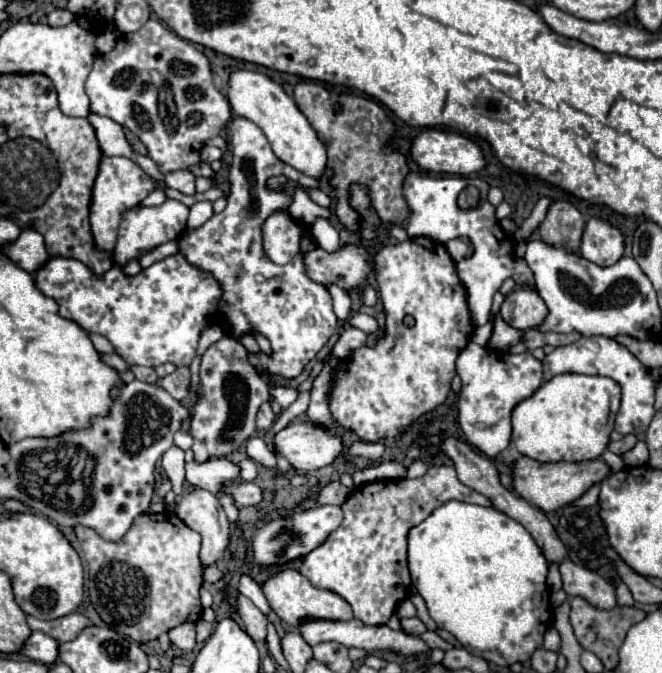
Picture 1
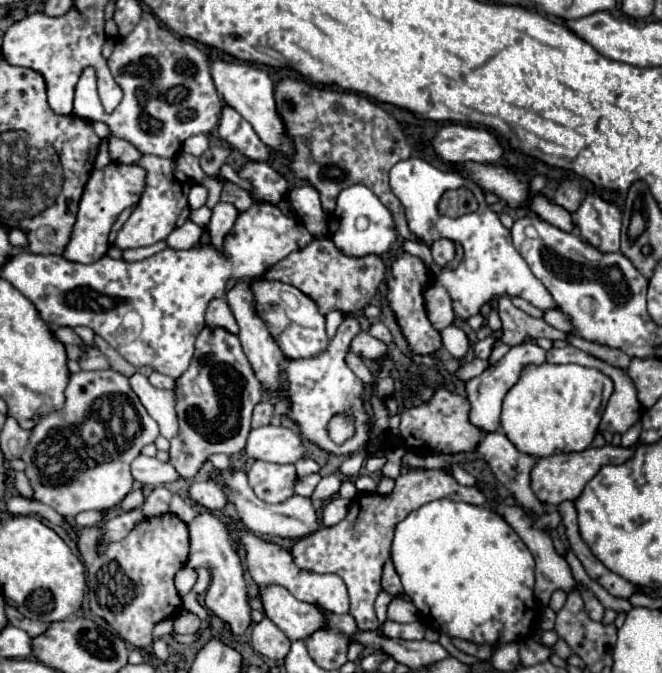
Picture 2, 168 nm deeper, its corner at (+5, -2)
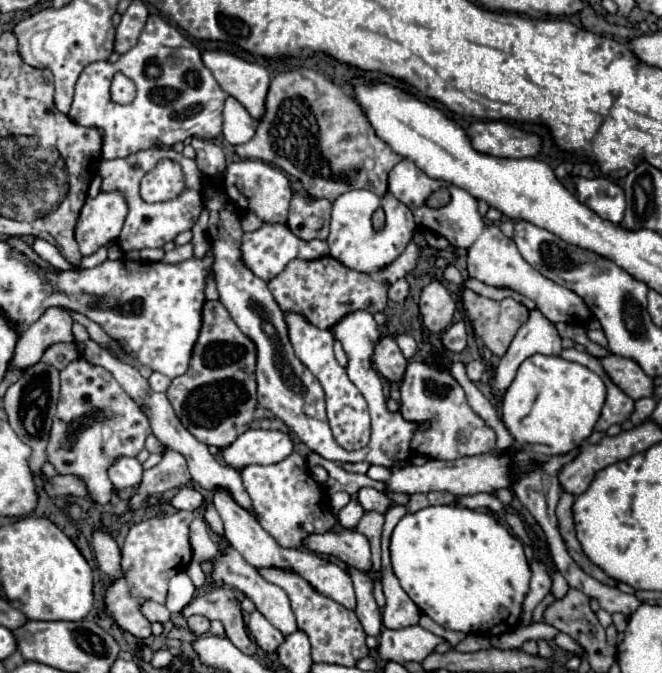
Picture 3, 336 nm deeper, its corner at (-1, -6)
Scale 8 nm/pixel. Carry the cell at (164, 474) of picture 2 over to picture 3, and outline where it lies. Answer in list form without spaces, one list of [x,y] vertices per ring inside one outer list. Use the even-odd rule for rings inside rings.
[[[120,456],[118,460],[114,460],[114,464],[110,466],[110,482],[114,484],[116,490],[122,488],[134,488],[140,484],[142,480],[142,464],[136,458],[126,458]]]

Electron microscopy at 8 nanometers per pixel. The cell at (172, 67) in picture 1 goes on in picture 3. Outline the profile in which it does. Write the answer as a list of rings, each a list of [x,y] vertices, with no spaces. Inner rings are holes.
[[[152,14],[148,16],[148,22],[140,34],[138,44],[126,54],[122,54],[118,62],[94,62],[84,68],[84,72],[76,82],[76,94],[68,116],[80,126],[94,126],[102,130],[104,134],[102,156],[112,160],[112,158],[130,156],[138,150],[156,148],[158,144],[172,146],[176,142],[184,142],[190,136],[216,138],[222,132],[222,108],[226,96],[228,94],[218,86],[212,72],[202,64],[200,50],[188,38],[184,38],[174,26],[170,26],[162,16]],[[116,72],[122,72],[136,84],[136,98],[126,106],[114,104],[110,98],[110,84]]]

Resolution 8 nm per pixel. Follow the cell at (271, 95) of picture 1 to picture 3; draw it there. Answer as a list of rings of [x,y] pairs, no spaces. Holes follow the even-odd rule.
[[[204,50],[202,52],[202,62],[214,74],[220,88],[226,94],[234,96],[250,112],[252,118],[258,120],[264,114],[264,100],[266,100],[266,92],[268,92],[271,82],[270,73],[264,65],[242,60],[240,56],[236,56],[232,52],[226,52],[226,50]]]

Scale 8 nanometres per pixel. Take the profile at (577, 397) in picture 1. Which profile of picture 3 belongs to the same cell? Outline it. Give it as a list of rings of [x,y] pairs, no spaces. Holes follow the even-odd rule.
[[[534,354],[526,358],[512,384],[504,392],[502,398],[502,422],[508,428],[508,432],[514,436],[514,440],[530,454],[538,456],[556,456],[556,454],[566,454],[574,448],[578,448],[594,430],[594,424],[598,422],[602,404],[606,398],[606,388],[604,382],[600,380],[598,374],[590,372],[582,364],[574,364],[568,360],[562,360],[562,356],[544,356],[544,354]]]

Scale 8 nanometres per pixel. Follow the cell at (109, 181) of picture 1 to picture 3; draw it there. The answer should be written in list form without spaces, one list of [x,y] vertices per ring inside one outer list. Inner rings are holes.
[[[100,192],[96,198],[86,200],[84,208],[80,210],[78,224],[76,224],[76,242],[78,242],[80,252],[84,256],[90,256],[98,248],[102,248],[108,242],[116,240],[118,234],[120,234],[120,230],[122,230],[126,214],[128,214],[128,206],[126,206],[126,200],[122,198],[120,192]]]

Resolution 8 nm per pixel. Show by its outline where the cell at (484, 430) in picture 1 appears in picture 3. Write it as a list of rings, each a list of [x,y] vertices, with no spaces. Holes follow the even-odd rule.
[[[538,308],[532,310],[528,322],[518,328],[514,340],[508,346],[508,352],[502,356],[496,368],[494,380],[500,396],[512,384],[518,366],[536,352],[550,356],[558,356],[562,352],[562,338],[558,330],[550,320],[546,320],[546,316],[542,316],[542,312],[538,312]]]

